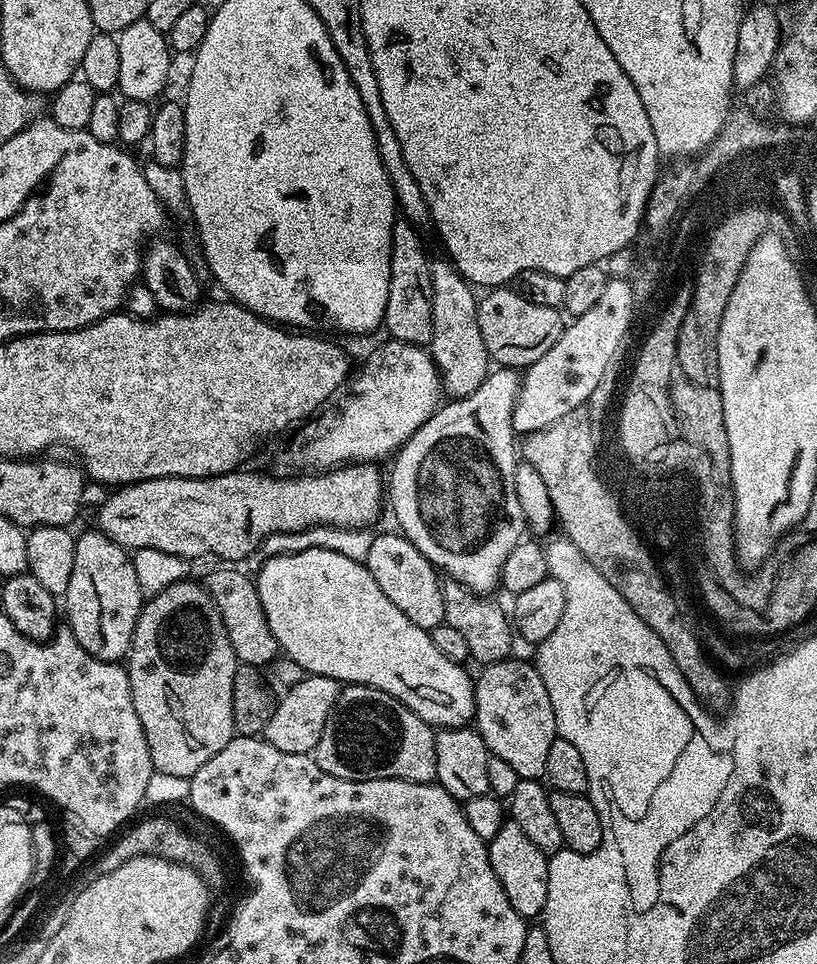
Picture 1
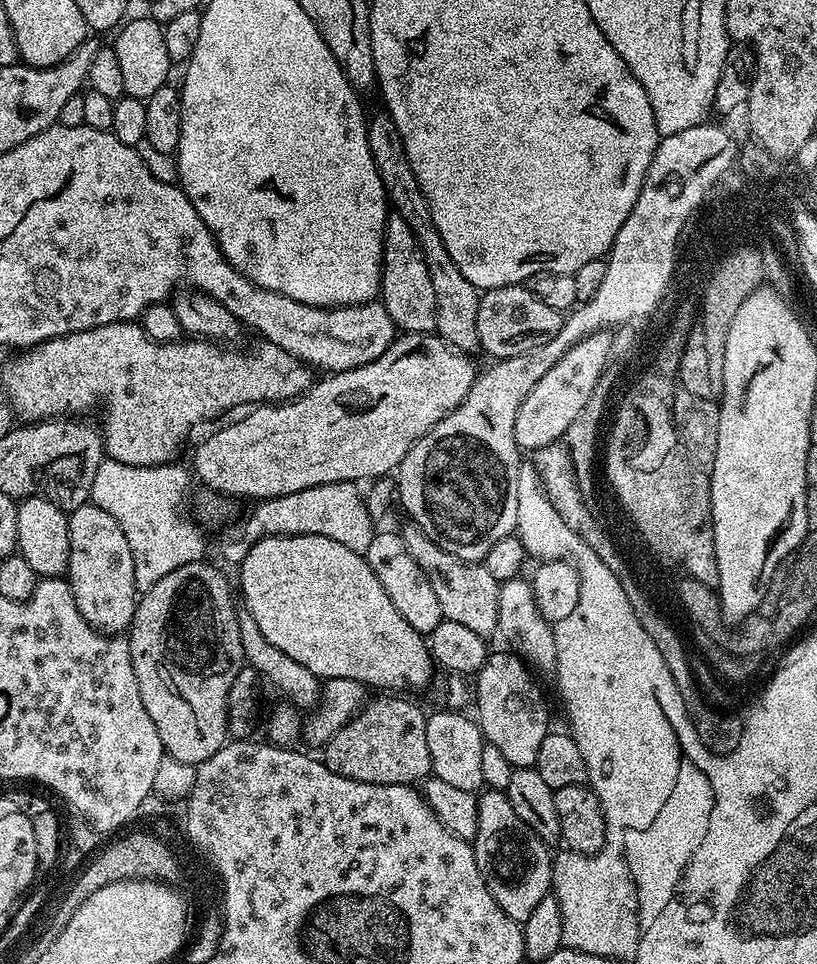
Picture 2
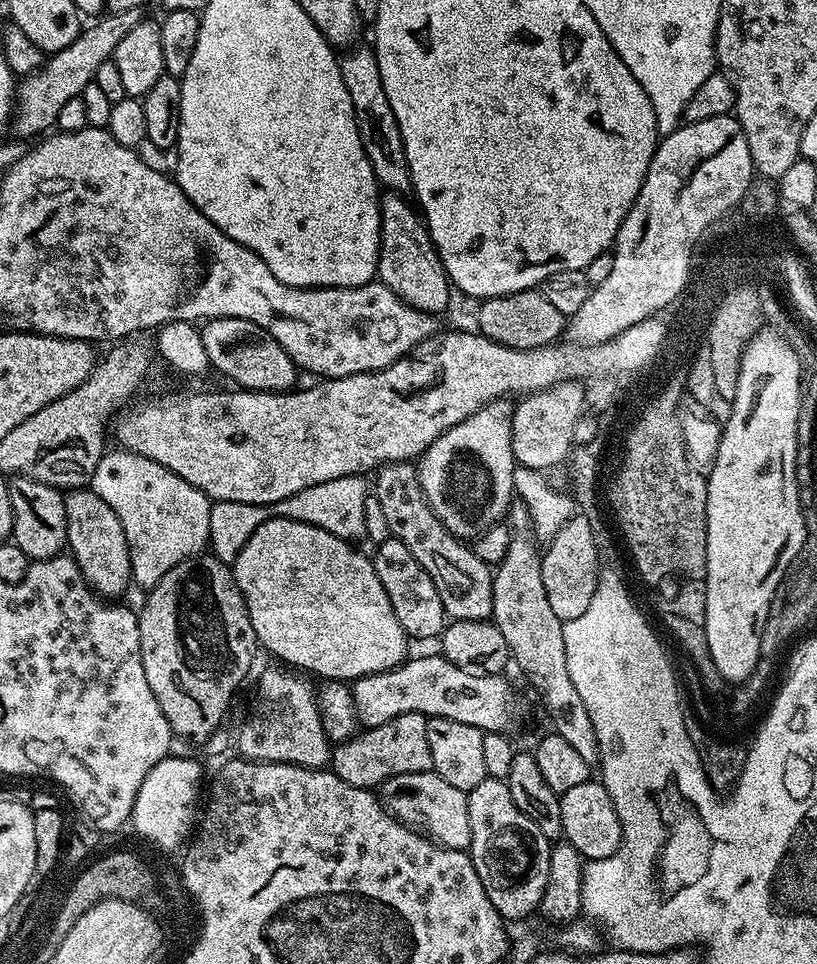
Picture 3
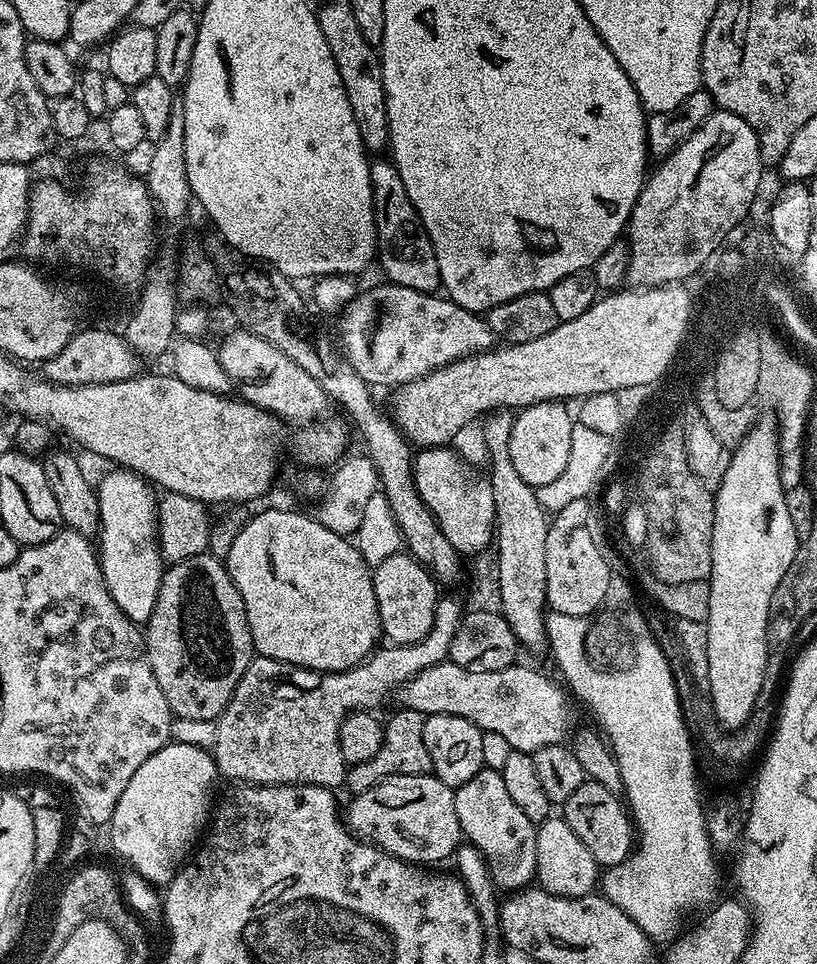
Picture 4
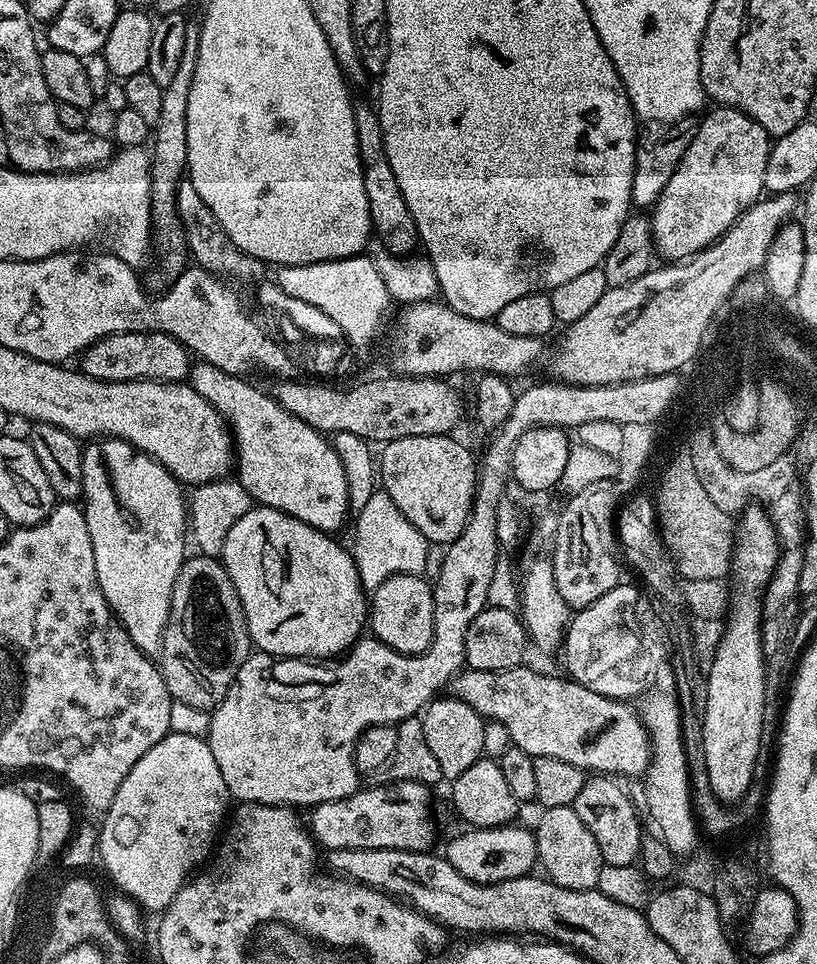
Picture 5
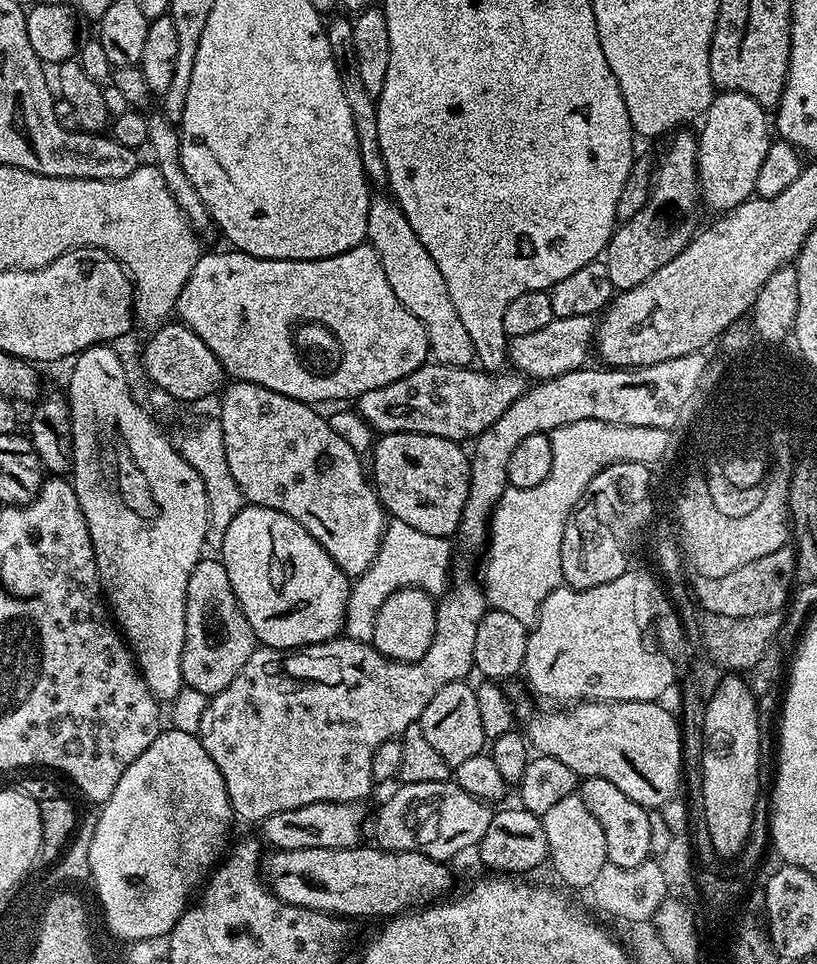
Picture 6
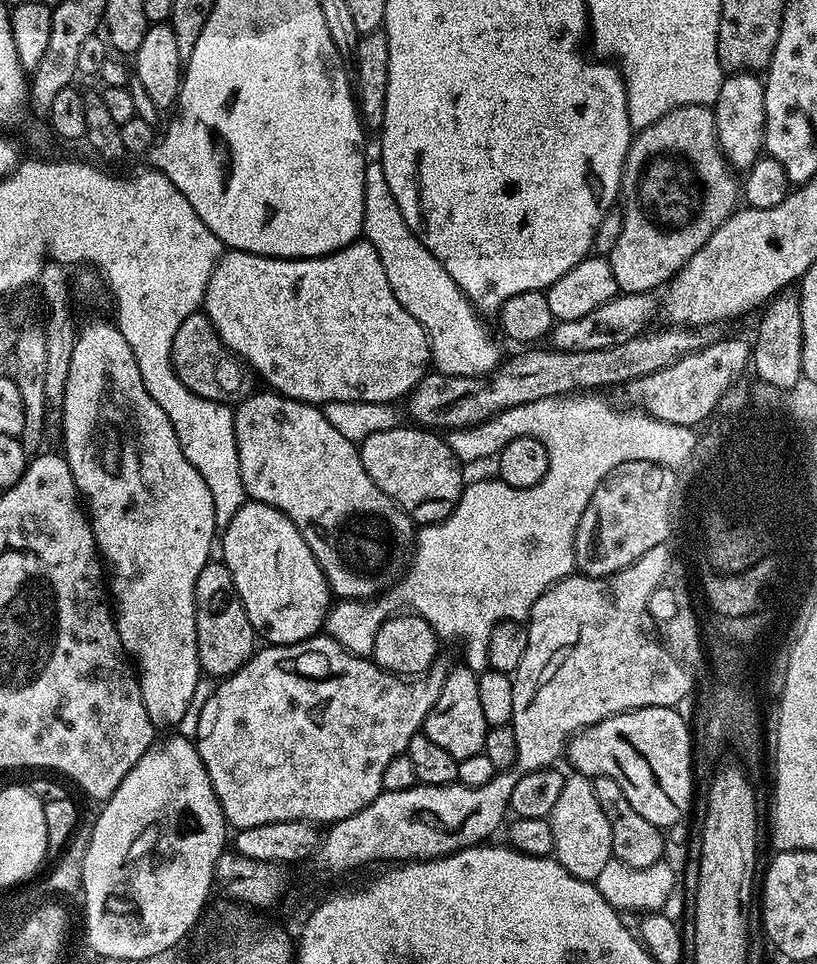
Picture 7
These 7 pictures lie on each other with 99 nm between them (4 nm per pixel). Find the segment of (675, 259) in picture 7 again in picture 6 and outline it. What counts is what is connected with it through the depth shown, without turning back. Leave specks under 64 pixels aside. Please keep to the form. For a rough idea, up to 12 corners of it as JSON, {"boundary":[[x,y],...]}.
{"boundary":[[676,130],[646,206],[612,233],[613,289],[678,258],[702,209],[698,136]]}

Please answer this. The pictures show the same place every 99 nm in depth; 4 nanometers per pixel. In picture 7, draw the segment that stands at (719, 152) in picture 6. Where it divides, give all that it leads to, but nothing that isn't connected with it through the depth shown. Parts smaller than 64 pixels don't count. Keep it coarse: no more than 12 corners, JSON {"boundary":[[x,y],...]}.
{"boundary":[[725,75],[714,111],[724,159],[751,168],[764,147],[763,79]]}

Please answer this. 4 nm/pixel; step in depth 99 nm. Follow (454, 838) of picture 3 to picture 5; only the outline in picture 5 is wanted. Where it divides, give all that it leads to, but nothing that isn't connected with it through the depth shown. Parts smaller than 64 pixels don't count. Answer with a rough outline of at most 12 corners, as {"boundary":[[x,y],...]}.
{"boundary":[[429,785],[361,787],[315,805],[324,850],[426,852],[436,840]]}

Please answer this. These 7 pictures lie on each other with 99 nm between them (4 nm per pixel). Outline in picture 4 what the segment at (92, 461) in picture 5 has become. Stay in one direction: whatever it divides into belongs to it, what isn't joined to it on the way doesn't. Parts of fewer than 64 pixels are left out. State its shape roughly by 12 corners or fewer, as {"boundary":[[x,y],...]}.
{"boundary":[[116,466],[95,485],[108,592],[147,625],[166,571],[158,496]]}

